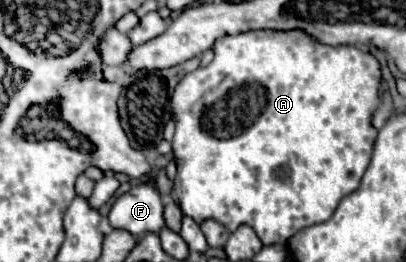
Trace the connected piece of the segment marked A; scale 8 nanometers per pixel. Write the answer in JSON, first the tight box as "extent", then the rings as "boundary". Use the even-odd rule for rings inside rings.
{"extent":[171,30,380,246],"boundary":[[[256,30],[256,32],[238,34],[238,36],[224,36],[214,43],[213,51],[212,62],[206,67],[199,67],[186,74],[178,82],[171,98],[171,113],[176,122],[176,132],[172,138],[172,152],[174,152],[176,166],[180,170],[180,182],[178,182],[178,172],[174,178],[174,188],[172,188],[174,200],[178,200],[182,214],[190,216],[198,224],[202,224],[204,220],[216,220],[228,232],[234,232],[240,224],[248,224],[256,230],[262,244],[266,244],[266,246],[268,244],[286,244],[288,238],[294,236],[294,232],[298,232],[306,226],[312,226],[312,224],[326,222],[334,214],[334,208],[338,206],[338,202],[358,188],[362,174],[370,164],[370,154],[372,154],[372,146],[376,140],[376,128],[372,128],[370,122],[372,122],[372,112],[380,104],[380,96],[378,96],[380,66],[378,66],[376,58],[368,52],[356,50],[354,46],[318,44],[314,38],[310,38],[302,30],[290,30],[290,32]]]}

